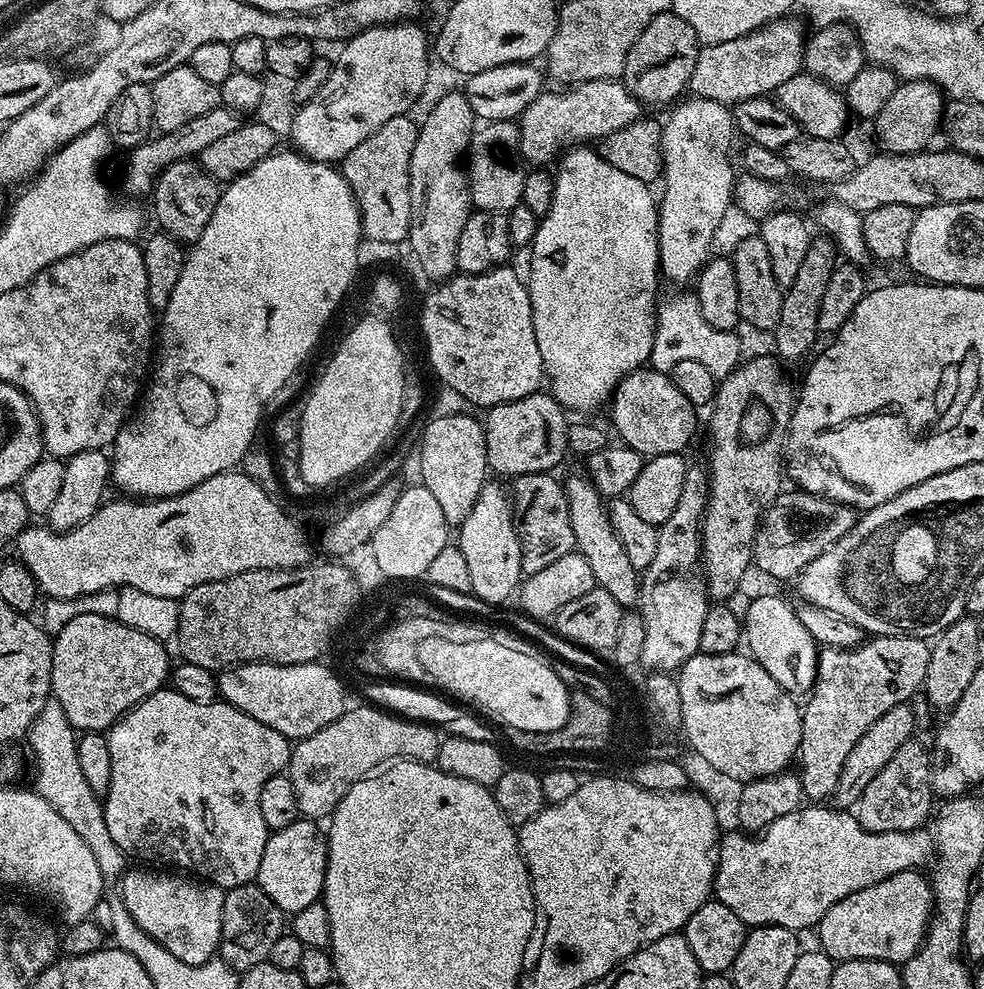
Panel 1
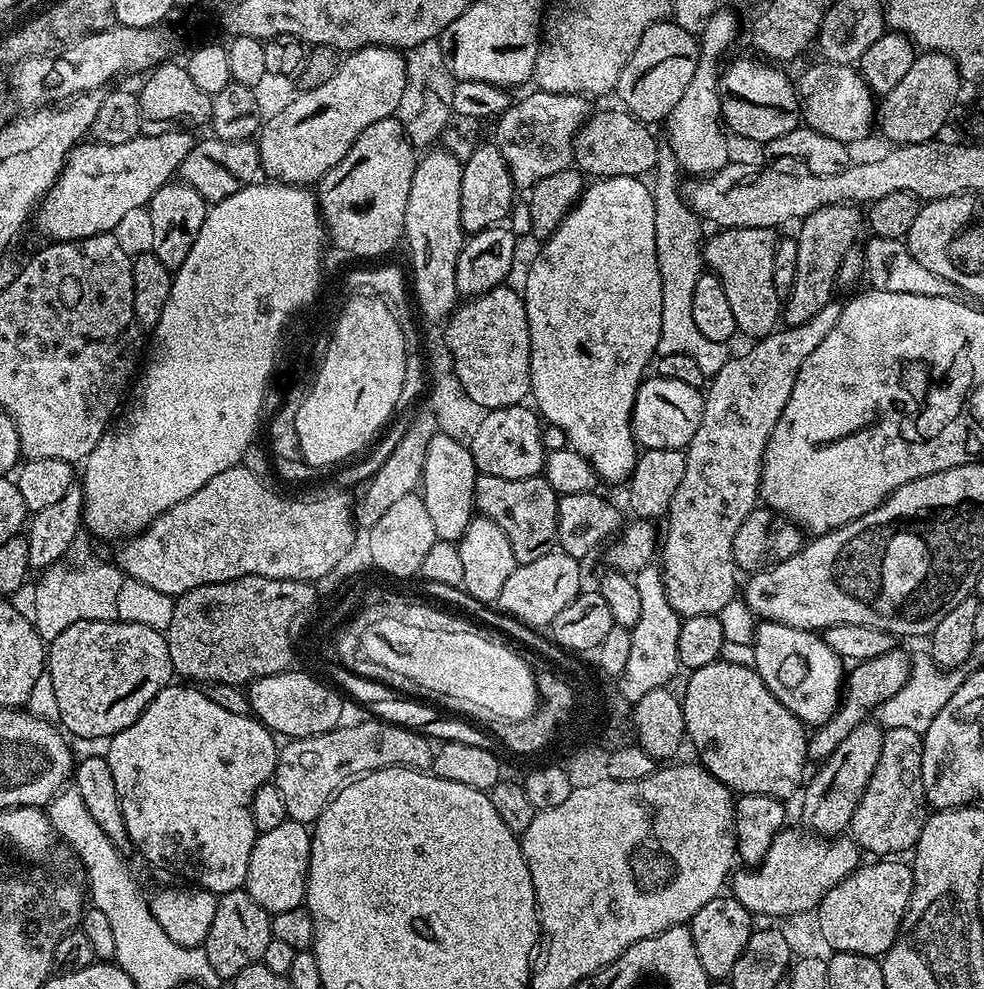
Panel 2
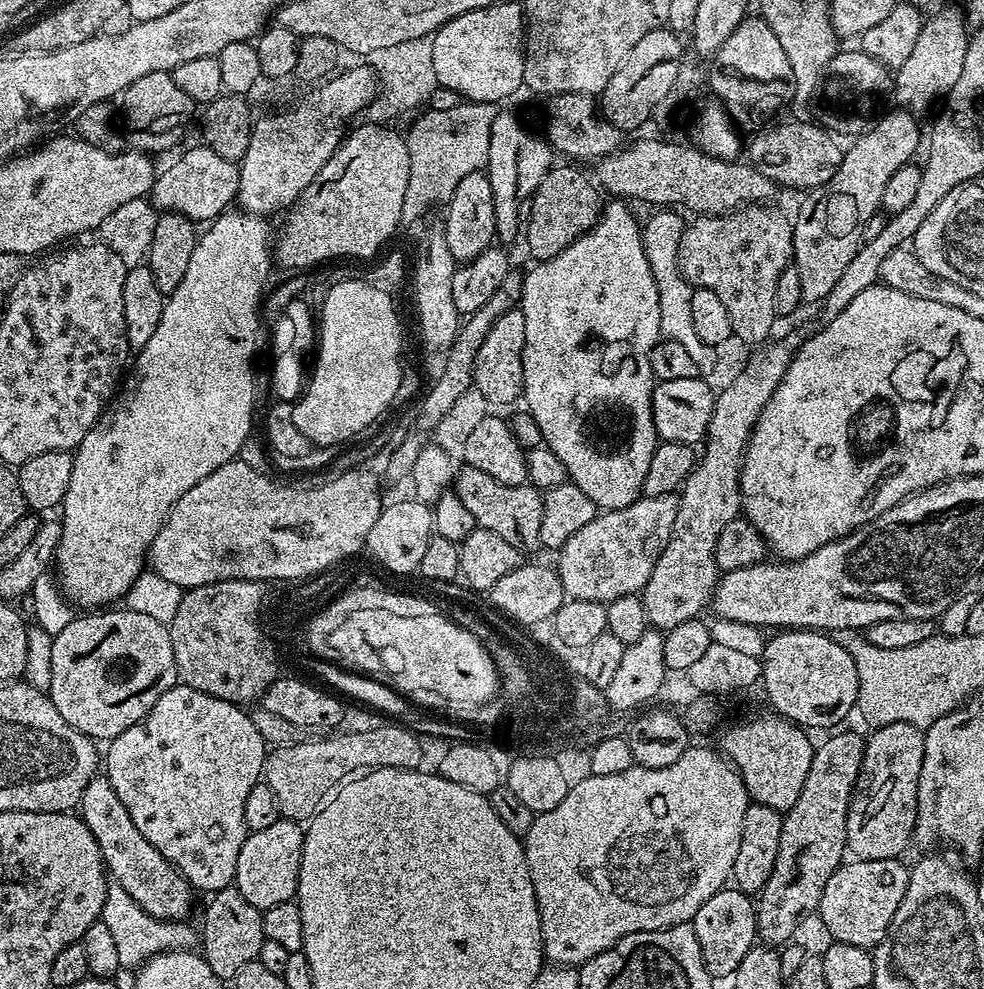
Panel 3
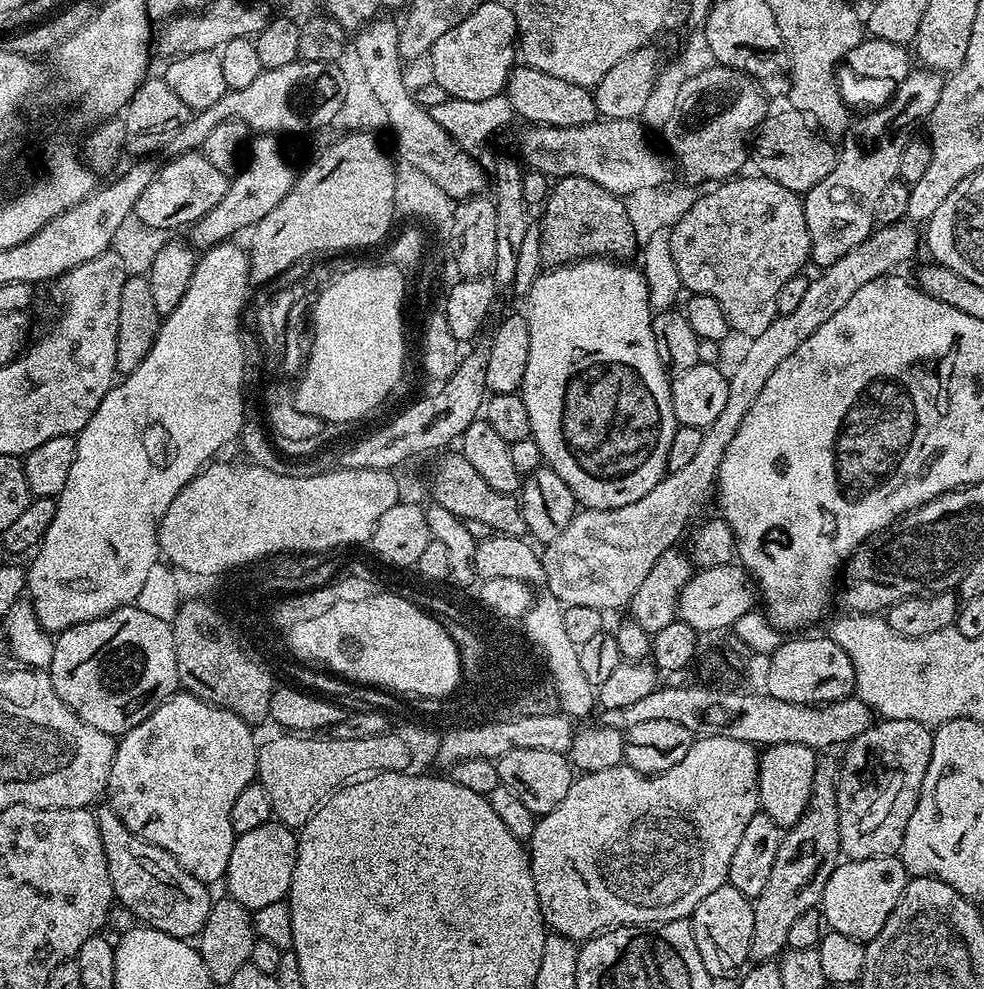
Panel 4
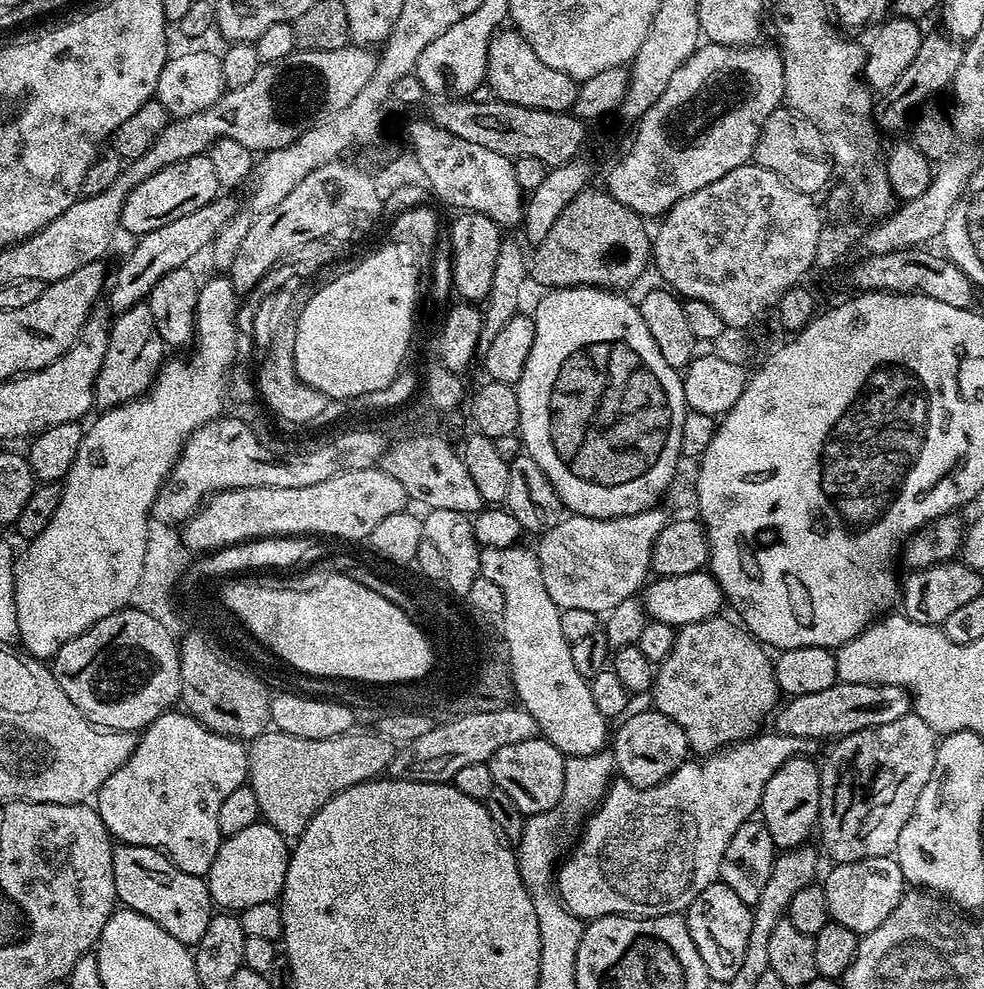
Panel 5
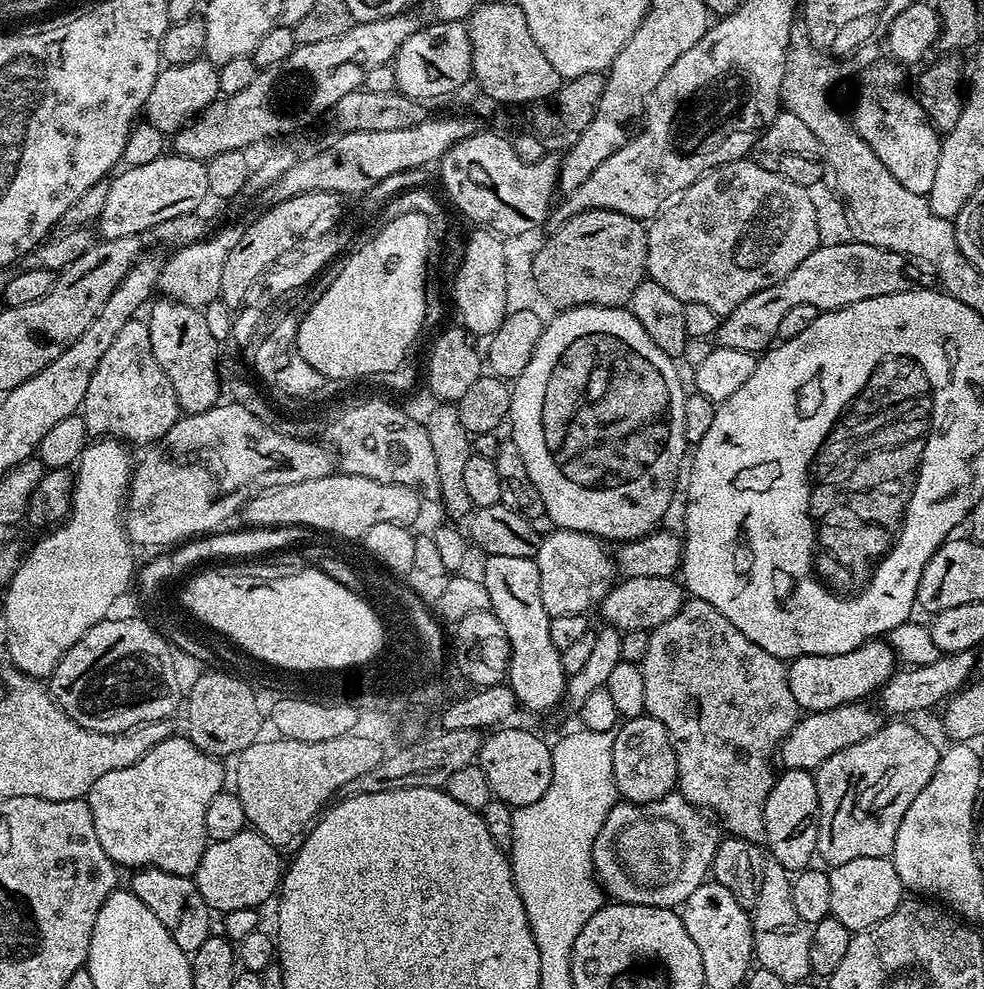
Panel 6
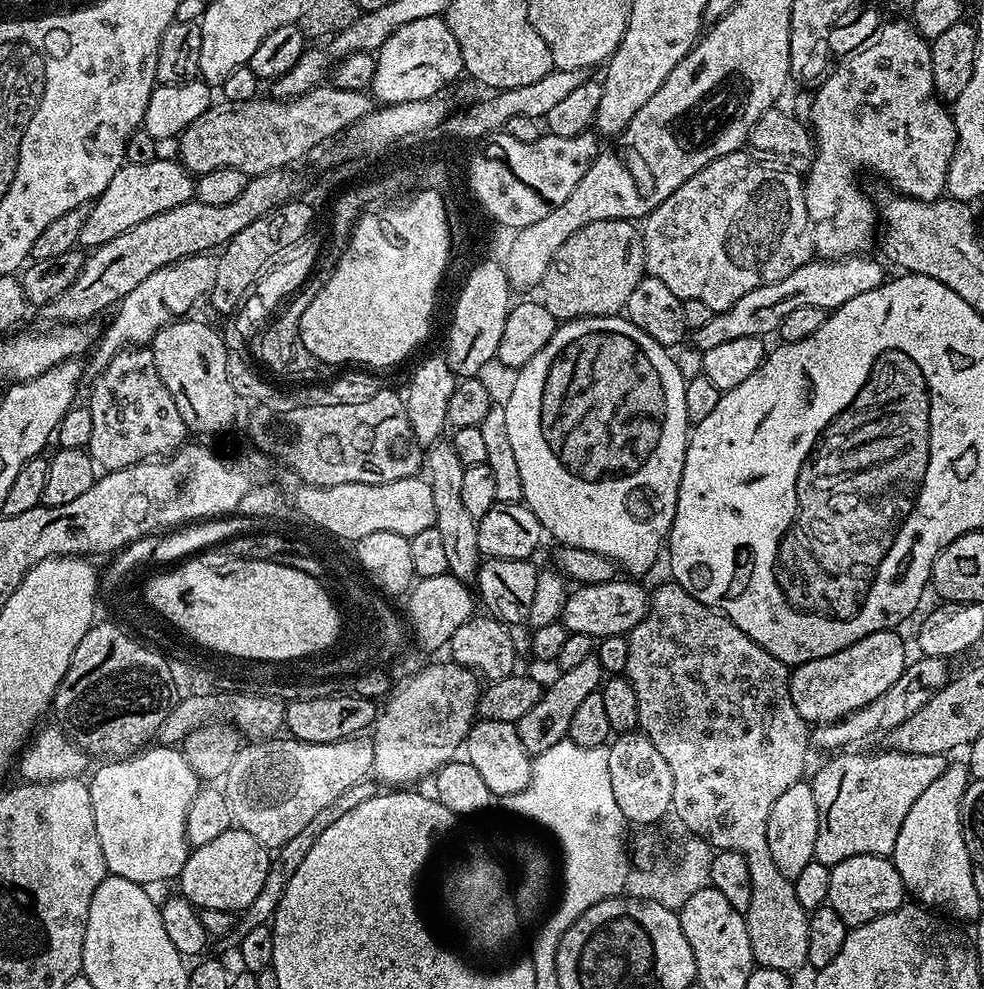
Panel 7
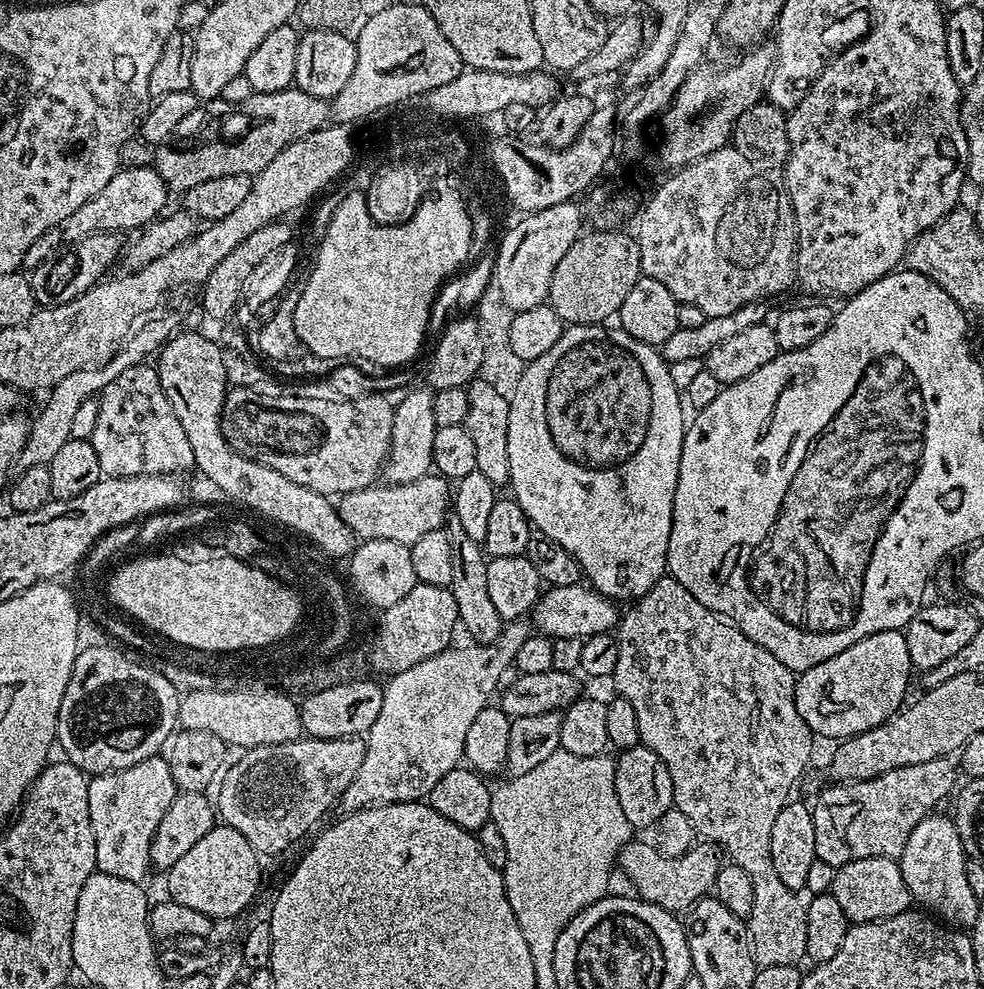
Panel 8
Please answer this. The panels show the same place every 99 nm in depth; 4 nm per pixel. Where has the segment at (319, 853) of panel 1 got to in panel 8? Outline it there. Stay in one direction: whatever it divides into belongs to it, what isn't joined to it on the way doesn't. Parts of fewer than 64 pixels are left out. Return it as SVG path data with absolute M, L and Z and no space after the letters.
M217 826L201 838L187 854L182 854L174 866L167 869L167 895L190 910L199 910L214 922L228 920L239 912L244 912L252 904L256 891L260 888L261 857L238 834L238 830L227 826Z

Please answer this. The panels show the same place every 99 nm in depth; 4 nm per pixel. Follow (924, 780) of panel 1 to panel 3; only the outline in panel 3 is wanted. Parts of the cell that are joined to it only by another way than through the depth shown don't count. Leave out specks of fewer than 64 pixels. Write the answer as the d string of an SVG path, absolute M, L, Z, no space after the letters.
M890 722L871 735L864 742L862 766L848 807L848 852L858 860L894 860L905 855L916 835L924 732L913 724Z

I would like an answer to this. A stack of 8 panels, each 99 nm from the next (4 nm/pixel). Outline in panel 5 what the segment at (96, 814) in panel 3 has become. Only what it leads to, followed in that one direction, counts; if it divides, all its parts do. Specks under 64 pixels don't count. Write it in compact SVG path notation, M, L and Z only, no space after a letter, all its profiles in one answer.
M117 843L112 850L112 861L116 899L123 907L150 918L150 922L158 922L178 942L189 946L199 944L214 915L210 890L201 877L178 870L163 852L146 846Z

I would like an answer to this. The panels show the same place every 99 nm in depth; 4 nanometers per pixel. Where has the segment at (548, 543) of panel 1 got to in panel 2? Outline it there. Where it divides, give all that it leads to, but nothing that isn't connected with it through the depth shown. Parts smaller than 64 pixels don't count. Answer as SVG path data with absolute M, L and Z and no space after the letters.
M477 475L476 478L476 512L490 518L490 522L494 522L494 526L499 526L502 534L510 538L517 564L534 562L534 558L551 545L548 543L556 540L559 501L560 497L543 475L534 478Z

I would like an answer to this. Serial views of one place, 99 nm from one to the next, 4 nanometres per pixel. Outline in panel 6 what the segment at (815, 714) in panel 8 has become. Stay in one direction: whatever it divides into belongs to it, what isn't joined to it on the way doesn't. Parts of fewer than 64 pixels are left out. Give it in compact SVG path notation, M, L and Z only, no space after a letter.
M880 638L869 640L850 654L800 656L787 665L790 694L794 694L794 702L798 702L805 713L830 710L834 706L863 701L871 692L873 695L897 668L898 657L891 643Z

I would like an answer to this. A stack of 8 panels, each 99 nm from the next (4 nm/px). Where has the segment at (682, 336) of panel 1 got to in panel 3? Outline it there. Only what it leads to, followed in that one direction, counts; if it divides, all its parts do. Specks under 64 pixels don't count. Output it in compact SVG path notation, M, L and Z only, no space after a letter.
M664 206L647 221L643 221L640 229L642 246L646 250L646 262L650 262L650 270L654 274L654 282L658 286L658 318L660 319L660 335L665 340L680 342L694 358L694 366L698 366L701 373L708 374L716 364L717 349L711 348L694 331L694 317L690 315L690 298L693 287L689 284L680 269L678 250L682 242L682 234L686 227L686 220L679 216L679 211Z

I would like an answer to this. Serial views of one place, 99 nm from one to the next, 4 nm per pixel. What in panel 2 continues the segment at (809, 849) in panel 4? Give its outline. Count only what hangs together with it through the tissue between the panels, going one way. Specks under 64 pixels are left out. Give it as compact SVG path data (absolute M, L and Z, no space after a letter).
M865 722L854 726L846 738L838 744L838 750L830 754L819 765L816 773L807 777L802 789L804 796L804 820L809 829L821 838L836 838L849 831L854 810L858 810L858 802L862 802L862 794L874 774L874 766L878 766L878 758L882 758L882 742L884 741L885 729L875 722Z

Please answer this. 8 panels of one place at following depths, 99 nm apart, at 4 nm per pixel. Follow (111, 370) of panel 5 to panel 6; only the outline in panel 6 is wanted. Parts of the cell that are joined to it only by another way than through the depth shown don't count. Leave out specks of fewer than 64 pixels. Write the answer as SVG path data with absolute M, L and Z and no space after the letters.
M137 318L126 322L122 330L110 342L106 354L102 354L102 362L90 374L90 386L86 386L86 398L82 405L82 415L86 422L86 430L92 438L111 438L125 445L144 444L151 446L162 439L182 415L178 398L174 394L174 386L170 386L170 378L158 366L158 358L154 358L154 346L150 346L150 330L143 319Z

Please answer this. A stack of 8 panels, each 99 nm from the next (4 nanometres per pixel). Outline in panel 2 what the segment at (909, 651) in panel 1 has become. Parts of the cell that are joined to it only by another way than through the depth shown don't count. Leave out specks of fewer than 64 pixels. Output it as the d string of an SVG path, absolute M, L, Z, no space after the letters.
M894 647L886 654L882 654L882 658L859 661L853 667L856 669L853 672L851 669L847 673L840 707L825 724L819 725L809 735L808 755L813 761L823 762L827 756L834 754L834 750L838 750L838 744L842 742L842 738L846 738L846 734L850 734L850 730L854 730L854 726L865 723L869 719L870 713L879 706L882 700L890 698L894 694L898 694L898 690L902 690L902 686L908 680L913 662L913 657L907 656L902 648Z

